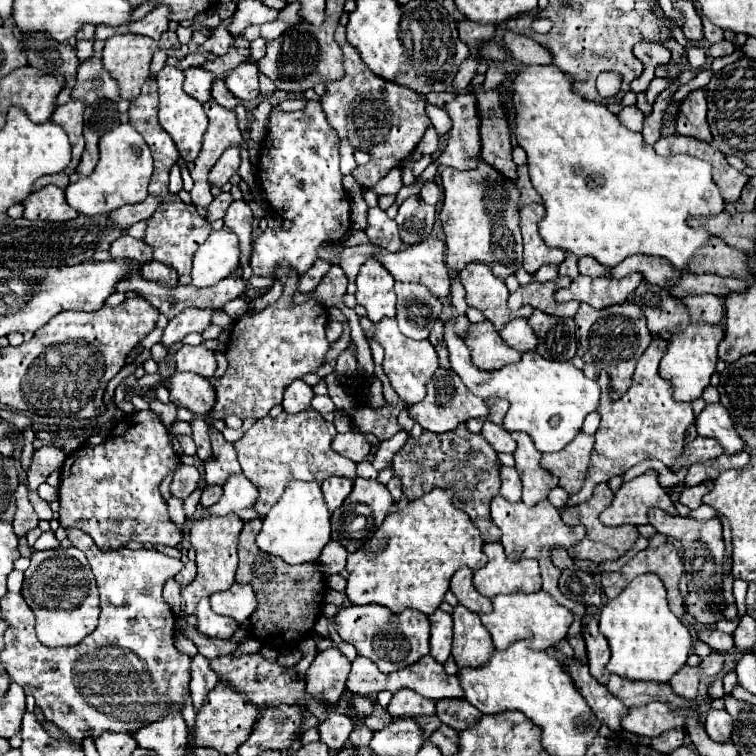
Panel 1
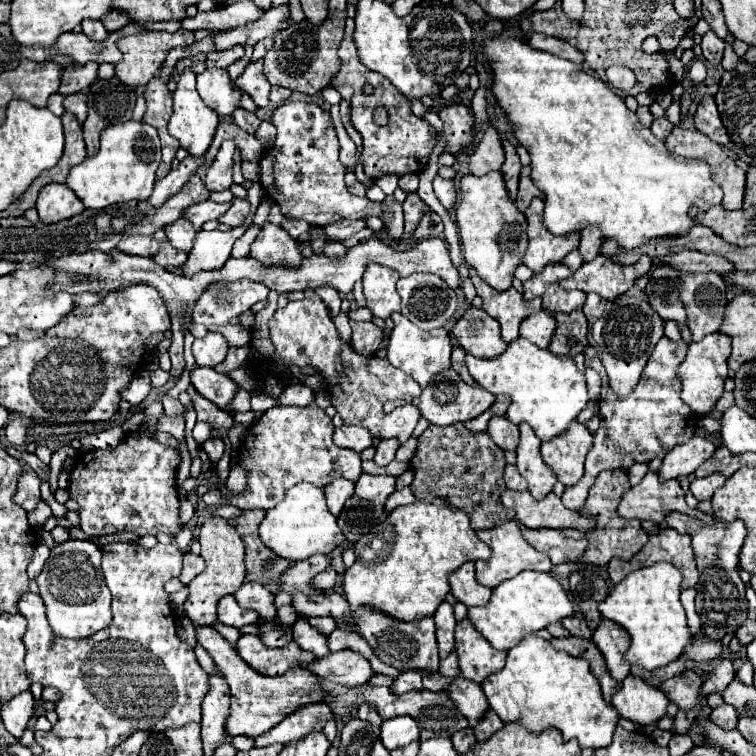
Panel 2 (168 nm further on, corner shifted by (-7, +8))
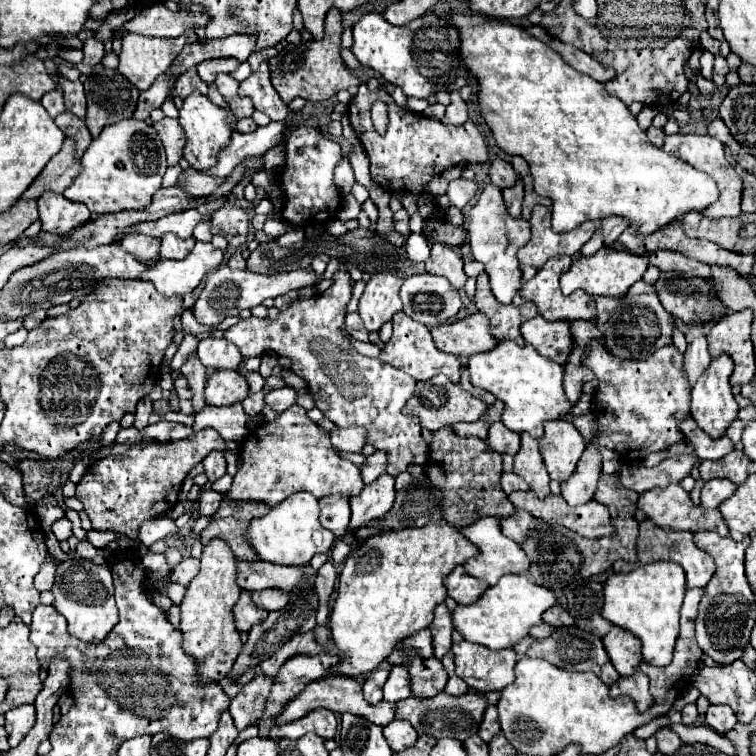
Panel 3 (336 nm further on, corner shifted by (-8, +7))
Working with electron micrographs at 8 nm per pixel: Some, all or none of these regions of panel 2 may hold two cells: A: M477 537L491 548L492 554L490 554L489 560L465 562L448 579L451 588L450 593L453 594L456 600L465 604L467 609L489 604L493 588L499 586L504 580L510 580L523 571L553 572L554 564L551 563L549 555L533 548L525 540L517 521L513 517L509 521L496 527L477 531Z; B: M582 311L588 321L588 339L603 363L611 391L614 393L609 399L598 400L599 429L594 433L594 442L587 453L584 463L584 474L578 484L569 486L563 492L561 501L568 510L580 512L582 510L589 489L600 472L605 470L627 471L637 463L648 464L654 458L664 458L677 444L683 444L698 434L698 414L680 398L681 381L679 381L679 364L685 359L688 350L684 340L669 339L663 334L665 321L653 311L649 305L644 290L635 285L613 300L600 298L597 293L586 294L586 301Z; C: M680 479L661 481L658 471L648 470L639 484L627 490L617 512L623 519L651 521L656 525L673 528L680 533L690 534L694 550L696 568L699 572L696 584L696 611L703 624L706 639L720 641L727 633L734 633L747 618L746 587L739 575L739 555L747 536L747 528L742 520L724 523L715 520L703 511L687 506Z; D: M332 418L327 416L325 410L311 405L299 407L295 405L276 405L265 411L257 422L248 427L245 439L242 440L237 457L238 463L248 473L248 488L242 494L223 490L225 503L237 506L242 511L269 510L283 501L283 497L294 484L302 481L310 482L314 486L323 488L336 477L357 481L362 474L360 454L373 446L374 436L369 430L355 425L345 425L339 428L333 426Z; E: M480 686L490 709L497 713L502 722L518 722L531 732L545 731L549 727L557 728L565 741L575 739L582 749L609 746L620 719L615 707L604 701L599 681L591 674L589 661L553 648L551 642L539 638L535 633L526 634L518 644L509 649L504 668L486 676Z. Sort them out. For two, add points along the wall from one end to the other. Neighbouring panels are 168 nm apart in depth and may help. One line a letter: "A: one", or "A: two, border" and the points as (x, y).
A: two, border (474, 561), (475, 577), (491, 589)
B: two, border (663, 335), (654, 345), (632, 391), (624, 397), (613, 396)
C: two, border (714, 520), (705, 522), (687, 513), (673, 510), (664, 517), (663, 525)
D: two, border (336, 427), (331, 436), (332, 440), (341, 447), (353, 449), (359, 455)
E: one

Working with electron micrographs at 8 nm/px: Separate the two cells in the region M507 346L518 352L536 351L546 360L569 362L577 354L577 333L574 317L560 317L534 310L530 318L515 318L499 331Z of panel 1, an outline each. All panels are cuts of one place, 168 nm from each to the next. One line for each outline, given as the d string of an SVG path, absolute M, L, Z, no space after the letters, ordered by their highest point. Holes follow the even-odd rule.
M534 310L527 318L538 339L536 352L546 360L569 362L577 354L574 317L560 317Z
M515 318L499 331L507 346L518 352L536 351L538 339L527 318Z

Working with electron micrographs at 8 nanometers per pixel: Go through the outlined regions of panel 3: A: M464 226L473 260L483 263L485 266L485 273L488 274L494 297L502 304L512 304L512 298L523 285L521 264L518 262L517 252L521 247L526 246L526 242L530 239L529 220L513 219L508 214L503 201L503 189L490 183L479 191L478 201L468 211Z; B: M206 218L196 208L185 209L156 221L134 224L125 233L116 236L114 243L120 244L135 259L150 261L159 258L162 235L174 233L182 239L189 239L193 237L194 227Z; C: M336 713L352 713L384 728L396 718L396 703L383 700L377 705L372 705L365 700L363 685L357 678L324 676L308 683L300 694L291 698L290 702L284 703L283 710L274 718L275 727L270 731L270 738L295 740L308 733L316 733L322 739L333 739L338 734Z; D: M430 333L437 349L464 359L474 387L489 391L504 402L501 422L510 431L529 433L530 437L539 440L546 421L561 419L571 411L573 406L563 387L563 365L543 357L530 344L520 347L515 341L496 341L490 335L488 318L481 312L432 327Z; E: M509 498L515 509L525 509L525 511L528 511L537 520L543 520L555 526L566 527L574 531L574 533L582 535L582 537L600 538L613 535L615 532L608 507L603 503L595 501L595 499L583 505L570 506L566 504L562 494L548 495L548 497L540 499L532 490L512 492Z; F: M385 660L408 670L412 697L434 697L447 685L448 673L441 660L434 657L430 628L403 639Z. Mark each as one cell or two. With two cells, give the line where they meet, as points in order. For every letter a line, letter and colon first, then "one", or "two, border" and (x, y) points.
A: one
B: two, border (160, 238), (147, 234), (130, 233), (120, 243)
C: two, border (334, 714), (328, 708), (318, 707), (295, 720), (275, 724)
D: two, border (499, 342), (490, 350), (474, 353), (464, 359)
E: one
F: one

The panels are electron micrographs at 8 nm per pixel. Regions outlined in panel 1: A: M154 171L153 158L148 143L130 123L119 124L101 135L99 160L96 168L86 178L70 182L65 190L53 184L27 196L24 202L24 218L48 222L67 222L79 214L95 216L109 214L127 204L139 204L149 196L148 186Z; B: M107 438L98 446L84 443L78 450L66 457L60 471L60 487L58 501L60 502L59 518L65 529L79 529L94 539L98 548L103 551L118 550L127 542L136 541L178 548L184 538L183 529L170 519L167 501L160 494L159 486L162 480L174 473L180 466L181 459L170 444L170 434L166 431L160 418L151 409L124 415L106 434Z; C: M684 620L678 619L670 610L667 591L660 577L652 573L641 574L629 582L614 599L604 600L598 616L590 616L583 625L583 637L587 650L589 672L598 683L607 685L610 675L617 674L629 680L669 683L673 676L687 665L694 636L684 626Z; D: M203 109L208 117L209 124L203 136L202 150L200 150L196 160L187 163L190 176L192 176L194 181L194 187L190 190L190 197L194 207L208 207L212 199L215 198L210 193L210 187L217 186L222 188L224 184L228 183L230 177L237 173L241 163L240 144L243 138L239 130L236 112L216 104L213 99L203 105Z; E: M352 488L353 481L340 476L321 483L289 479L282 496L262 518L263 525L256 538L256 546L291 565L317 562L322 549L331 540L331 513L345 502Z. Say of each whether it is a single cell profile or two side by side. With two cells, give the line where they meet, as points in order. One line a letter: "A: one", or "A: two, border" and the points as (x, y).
A: two, border (64, 190), (65, 200), (79, 213)
B: one
C: two, border (598, 616), (598, 629), (607, 639), (610, 650), (610, 657), (606, 668), (611, 674)
D: two, border (239, 147), (229, 147), (211, 166), (206, 178), (211, 186)
E: two, border (321, 483), (320, 489), (323, 501), (331, 512)

